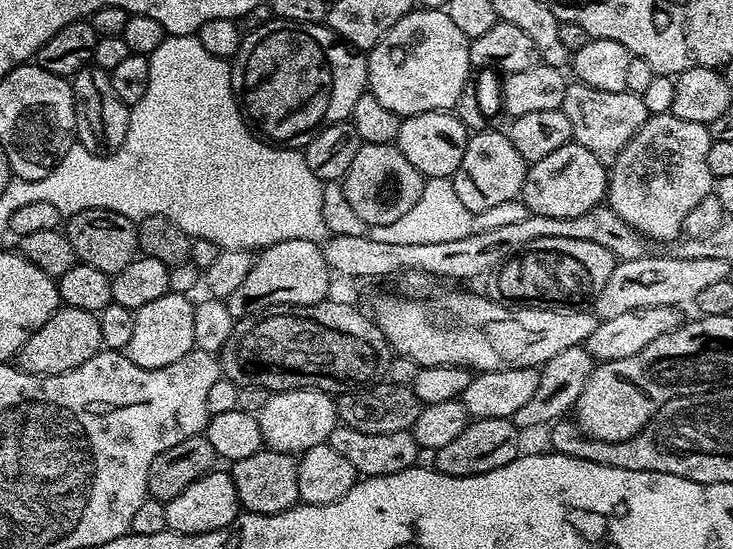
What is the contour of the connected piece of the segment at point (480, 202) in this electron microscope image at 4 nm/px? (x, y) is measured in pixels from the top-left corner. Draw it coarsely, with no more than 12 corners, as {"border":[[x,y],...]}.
{"border":[[503,131],[469,135],[450,179],[475,214],[517,199],[528,164]]}

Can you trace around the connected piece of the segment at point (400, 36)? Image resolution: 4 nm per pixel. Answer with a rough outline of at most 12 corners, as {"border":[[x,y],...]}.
{"border":[[447,11],[407,12],[367,53],[399,116],[455,109],[473,71]]}

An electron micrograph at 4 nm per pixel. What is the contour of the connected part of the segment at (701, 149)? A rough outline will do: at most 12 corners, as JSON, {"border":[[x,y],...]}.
{"border":[[649,115],[611,161],[607,206],[676,240],[713,195],[707,124]]}

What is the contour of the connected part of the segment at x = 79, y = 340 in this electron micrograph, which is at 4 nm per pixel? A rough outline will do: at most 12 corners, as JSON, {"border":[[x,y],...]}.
{"border":[[61,306],[14,364],[66,374],[100,351],[99,315]]}

